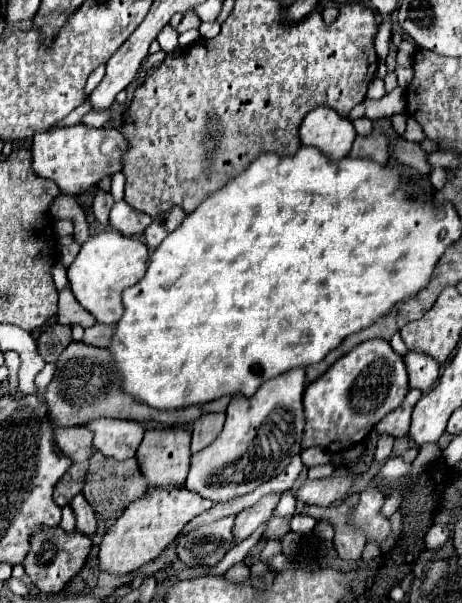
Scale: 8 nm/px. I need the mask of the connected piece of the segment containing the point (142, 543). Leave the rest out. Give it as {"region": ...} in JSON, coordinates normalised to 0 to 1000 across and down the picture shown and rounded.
{"region":[[[359,806],[316,816],[281,839],[281,846],[268,846],[251,869],[242,869],[242,876],[225,886],[216,902],[216,945],[238,952],[277,952],[290,942],[333,929],[390,886],[403,866],[459,839],[463,833],[433,826],[398,806]]]}

